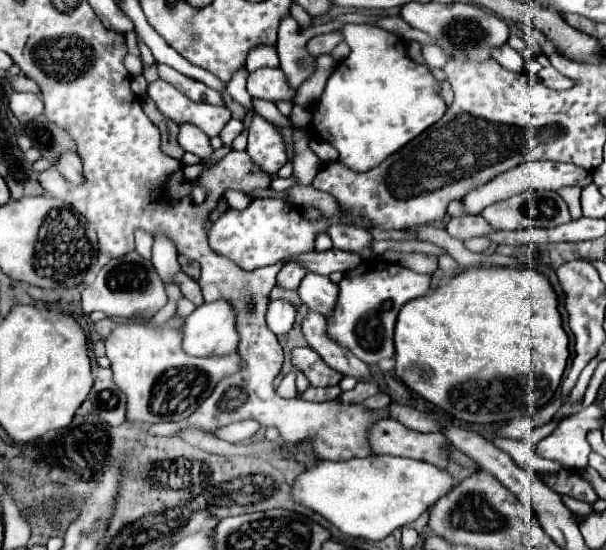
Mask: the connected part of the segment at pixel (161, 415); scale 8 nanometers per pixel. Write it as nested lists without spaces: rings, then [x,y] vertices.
[[[172,318],[162,328],[152,328],[148,322],[118,324],[106,338],[106,356],[110,360],[112,380],[126,394],[126,420],[128,422],[182,422],[186,420],[214,390],[214,386],[240,370],[240,356],[234,352],[222,358],[194,358],[182,352],[182,322]]]

